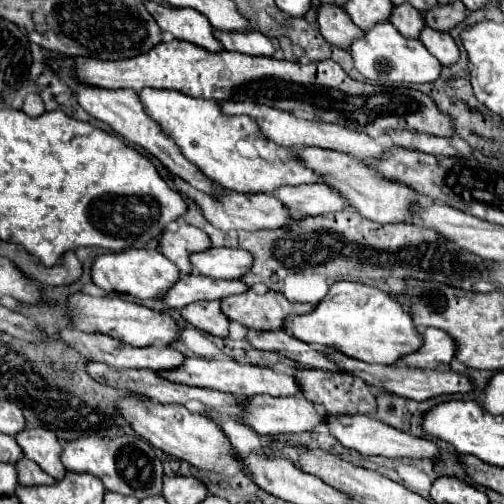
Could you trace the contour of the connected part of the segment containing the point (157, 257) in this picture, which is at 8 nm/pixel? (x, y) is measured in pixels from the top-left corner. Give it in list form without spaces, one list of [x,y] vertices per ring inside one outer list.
[[[129,248],[123,252],[99,254],[91,266],[91,278],[93,278],[95,286],[99,286],[107,292],[129,294],[137,300],[147,300],[147,298],[157,298],[167,288],[171,288],[179,278],[179,268],[175,268],[175,264],[171,260],[167,260],[159,250]]]

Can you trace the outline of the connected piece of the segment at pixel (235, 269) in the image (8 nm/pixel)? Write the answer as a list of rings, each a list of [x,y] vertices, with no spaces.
[[[209,248],[189,256],[193,272],[209,278],[241,278],[251,268],[251,254],[239,248]]]

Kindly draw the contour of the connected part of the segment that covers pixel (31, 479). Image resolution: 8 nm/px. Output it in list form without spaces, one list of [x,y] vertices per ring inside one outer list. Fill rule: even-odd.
[[[21,458],[19,462],[15,462],[15,468],[19,474],[21,486],[53,486],[57,482],[47,472],[43,472],[39,466],[35,466],[35,462],[31,462],[29,458]]]

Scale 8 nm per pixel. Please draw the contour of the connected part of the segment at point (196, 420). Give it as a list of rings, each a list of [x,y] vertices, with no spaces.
[[[125,398],[117,402],[119,412],[127,418],[127,422],[137,430],[141,438],[145,438],[151,446],[163,450],[165,454],[171,454],[179,460],[185,460],[201,470],[211,470],[217,474],[237,474],[243,472],[243,462],[239,462],[239,456],[235,454],[235,446],[227,438],[227,434],[221,430],[219,424],[209,420],[207,416],[191,414],[181,404],[157,404],[147,398]]]

